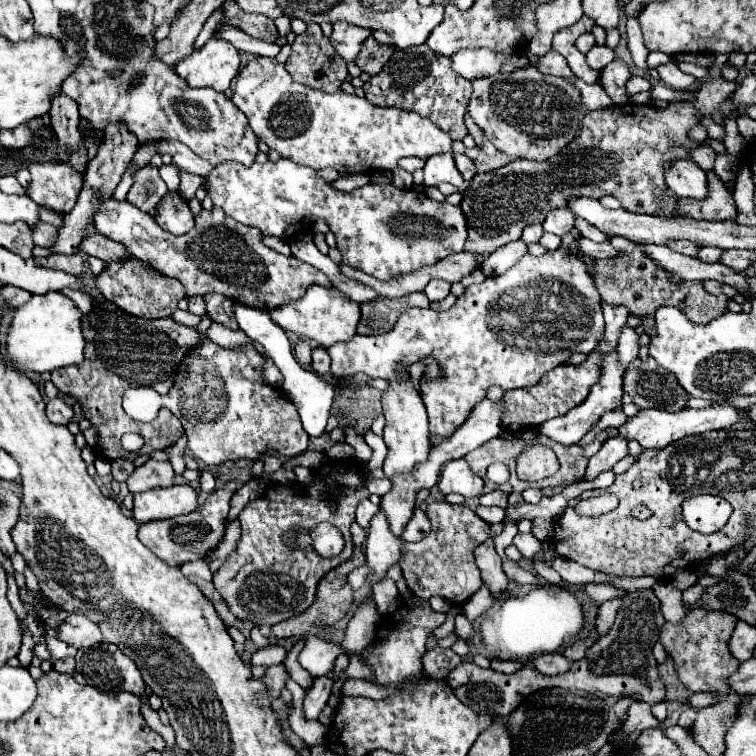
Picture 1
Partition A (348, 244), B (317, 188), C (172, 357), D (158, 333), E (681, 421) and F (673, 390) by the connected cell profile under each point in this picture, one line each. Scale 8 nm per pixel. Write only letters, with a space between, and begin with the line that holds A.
A B
C D
E
F

